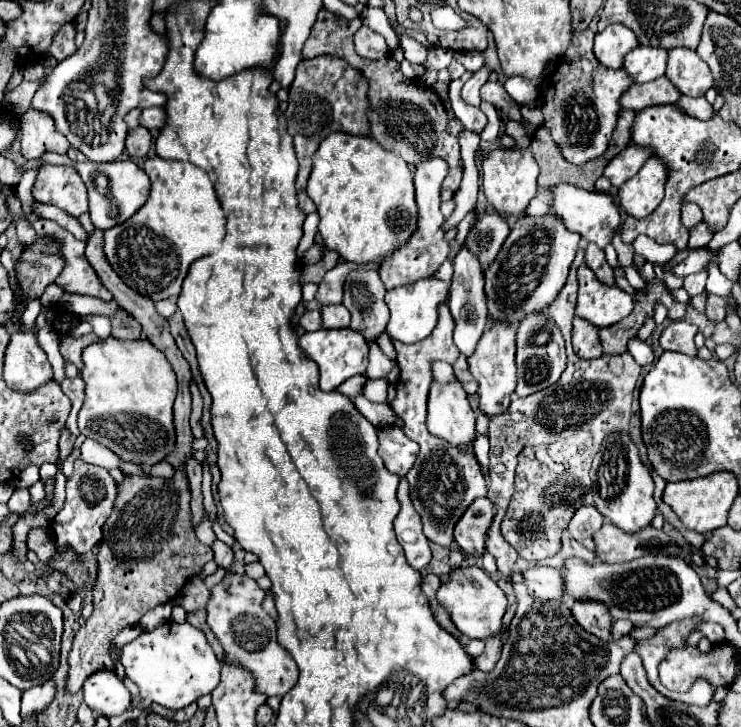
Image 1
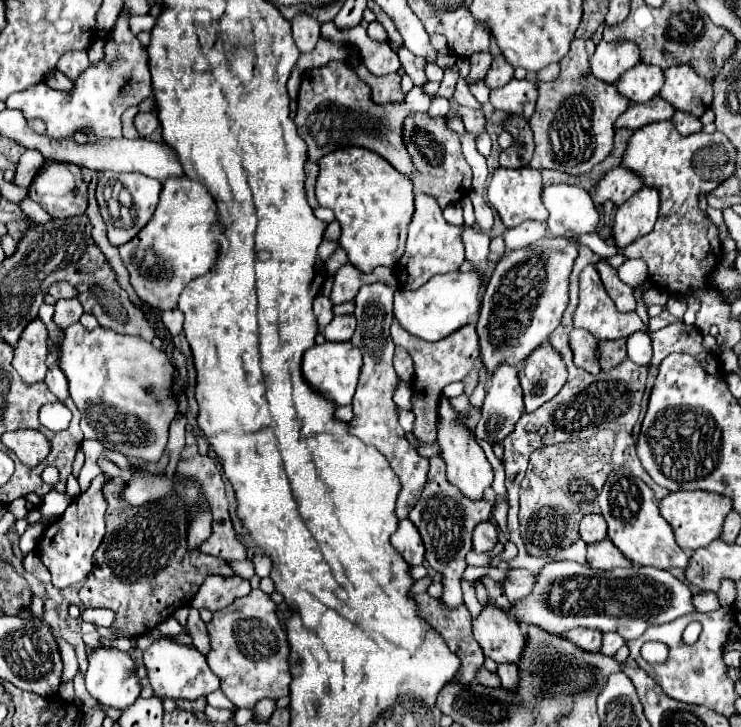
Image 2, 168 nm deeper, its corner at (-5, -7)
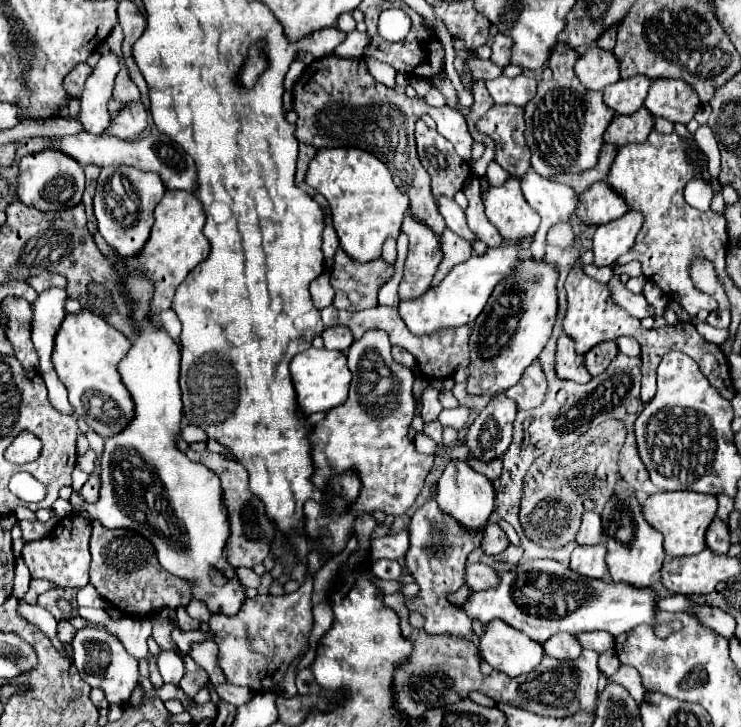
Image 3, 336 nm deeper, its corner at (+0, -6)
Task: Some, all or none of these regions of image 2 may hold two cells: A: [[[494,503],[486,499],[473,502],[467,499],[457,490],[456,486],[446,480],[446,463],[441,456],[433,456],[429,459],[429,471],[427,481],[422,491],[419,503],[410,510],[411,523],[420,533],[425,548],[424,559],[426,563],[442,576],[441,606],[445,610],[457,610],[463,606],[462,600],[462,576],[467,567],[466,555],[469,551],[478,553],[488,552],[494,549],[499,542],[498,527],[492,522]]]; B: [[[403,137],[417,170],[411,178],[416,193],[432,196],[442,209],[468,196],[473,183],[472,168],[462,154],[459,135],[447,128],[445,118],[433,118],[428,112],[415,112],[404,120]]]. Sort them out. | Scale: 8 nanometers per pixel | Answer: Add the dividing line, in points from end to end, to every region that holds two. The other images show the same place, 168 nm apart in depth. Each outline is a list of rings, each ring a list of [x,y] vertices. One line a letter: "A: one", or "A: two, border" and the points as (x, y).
A: two, border (491, 521), (480, 522), (474, 528), (472, 532), (473, 549)
B: one

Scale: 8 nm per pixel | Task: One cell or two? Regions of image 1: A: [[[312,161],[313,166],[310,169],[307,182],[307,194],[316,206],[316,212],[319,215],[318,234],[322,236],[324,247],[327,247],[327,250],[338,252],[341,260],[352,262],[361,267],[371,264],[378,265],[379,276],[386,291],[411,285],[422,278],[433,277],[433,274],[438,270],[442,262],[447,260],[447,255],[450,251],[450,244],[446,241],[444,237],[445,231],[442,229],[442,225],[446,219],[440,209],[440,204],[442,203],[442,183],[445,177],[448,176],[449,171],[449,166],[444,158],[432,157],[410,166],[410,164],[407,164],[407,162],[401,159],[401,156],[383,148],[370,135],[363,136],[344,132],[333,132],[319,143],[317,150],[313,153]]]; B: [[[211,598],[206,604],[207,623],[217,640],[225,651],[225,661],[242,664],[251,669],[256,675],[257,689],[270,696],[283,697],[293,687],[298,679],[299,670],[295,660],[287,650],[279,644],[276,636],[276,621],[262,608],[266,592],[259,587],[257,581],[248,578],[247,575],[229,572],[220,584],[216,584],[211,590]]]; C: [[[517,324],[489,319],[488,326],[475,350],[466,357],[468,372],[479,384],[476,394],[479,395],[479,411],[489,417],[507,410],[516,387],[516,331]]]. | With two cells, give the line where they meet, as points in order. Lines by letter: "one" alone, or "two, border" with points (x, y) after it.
A: two, border (413, 166), (413, 187), (417, 207), (416, 229), (404, 245), (390, 253), (378, 265)
B: one
C: one

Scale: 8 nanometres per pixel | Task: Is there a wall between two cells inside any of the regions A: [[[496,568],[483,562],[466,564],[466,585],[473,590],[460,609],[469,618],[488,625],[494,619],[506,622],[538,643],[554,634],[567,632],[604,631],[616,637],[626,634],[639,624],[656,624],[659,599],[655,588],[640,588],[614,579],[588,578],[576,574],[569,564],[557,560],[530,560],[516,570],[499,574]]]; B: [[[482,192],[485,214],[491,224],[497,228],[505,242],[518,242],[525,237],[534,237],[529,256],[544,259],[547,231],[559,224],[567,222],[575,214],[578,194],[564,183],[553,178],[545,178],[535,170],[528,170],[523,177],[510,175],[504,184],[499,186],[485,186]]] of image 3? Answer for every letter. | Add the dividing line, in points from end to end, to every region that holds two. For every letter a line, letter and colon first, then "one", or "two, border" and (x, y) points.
A: two, border (502, 575), (497, 585), (488, 589), (473, 591)
B: two, border (520, 177), (521, 193), (526, 202), (539, 216), (539, 225), (534, 232), (534, 236)

